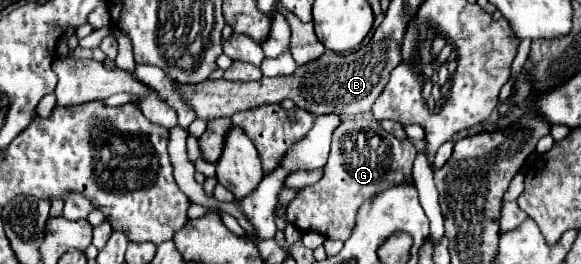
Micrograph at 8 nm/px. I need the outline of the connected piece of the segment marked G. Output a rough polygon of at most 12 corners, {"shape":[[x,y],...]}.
{"shape":[[343,118],[323,178],[285,220],[345,242],[367,198],[413,180],[417,150]]}

